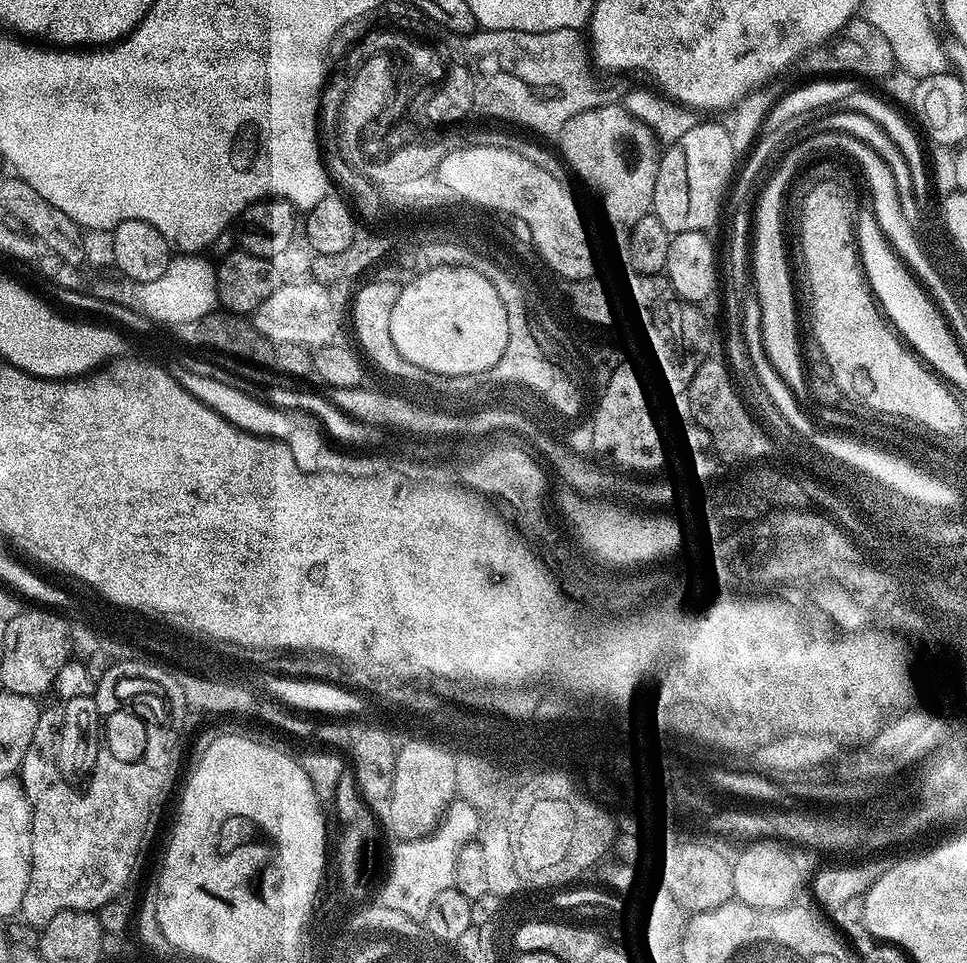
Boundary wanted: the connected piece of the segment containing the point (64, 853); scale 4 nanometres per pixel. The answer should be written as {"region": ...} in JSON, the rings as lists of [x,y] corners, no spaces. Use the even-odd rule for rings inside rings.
{"region":[[[32,750],[30,753],[28,753],[28,756],[25,758],[24,761],[22,761],[20,769],[18,771],[18,779],[20,783],[24,785],[24,793],[26,794],[26,798],[32,804],[32,869],[30,870],[30,882],[26,886],[26,898],[22,898],[22,906],[20,907],[19,915],[21,917],[24,916],[25,922],[28,923],[30,927],[35,928],[35,930],[41,930],[46,925],[48,925],[48,923],[50,922],[50,918],[54,918],[54,914],[58,914],[62,910],[78,910],[79,912],[90,912],[90,911],[97,910],[103,907],[103,905],[106,903],[115,901],[117,897],[121,895],[119,894],[119,892],[122,891],[123,888],[127,886],[128,879],[130,879],[132,876],[132,867],[134,867],[136,864],[136,855],[138,855],[140,852],[140,843],[142,843],[144,840],[144,831],[147,830],[148,819],[150,819],[152,816],[152,803],[154,803],[155,800],[158,799],[159,796],[163,794],[164,787],[166,787],[167,784],[171,782],[173,765],[171,763],[165,762],[157,758],[157,759],[151,760],[150,762],[141,762],[141,763],[132,764],[131,766],[126,766],[122,763],[110,762],[109,759],[100,756],[98,763],[96,764],[94,771],[91,773],[91,776],[90,776],[90,781],[92,780],[92,785],[89,786],[88,792],[80,793],[80,792],[71,792],[71,790],[68,789],[71,787],[69,787],[69,785],[66,783],[63,777],[60,776],[60,773],[57,772],[56,768],[50,766],[49,761],[47,764],[47,762],[44,761],[43,758],[40,757],[37,752],[38,751],[36,750]]]}

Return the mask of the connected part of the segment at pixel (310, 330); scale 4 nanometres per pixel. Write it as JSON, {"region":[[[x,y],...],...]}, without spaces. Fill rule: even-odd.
{"region":[[[306,278],[301,284],[281,283],[280,287],[258,306],[254,313],[256,328],[277,345],[285,346],[289,341],[329,341],[338,336],[340,316],[332,301],[329,285],[313,278]]]}

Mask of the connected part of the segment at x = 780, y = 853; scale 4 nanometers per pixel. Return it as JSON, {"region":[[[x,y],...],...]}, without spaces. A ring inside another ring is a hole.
{"region":[[[758,840],[747,845],[740,857],[735,857],[736,895],[743,904],[749,904],[762,910],[782,910],[793,907],[800,891],[810,884],[814,867],[799,851],[793,850],[787,843],[777,840]]]}

